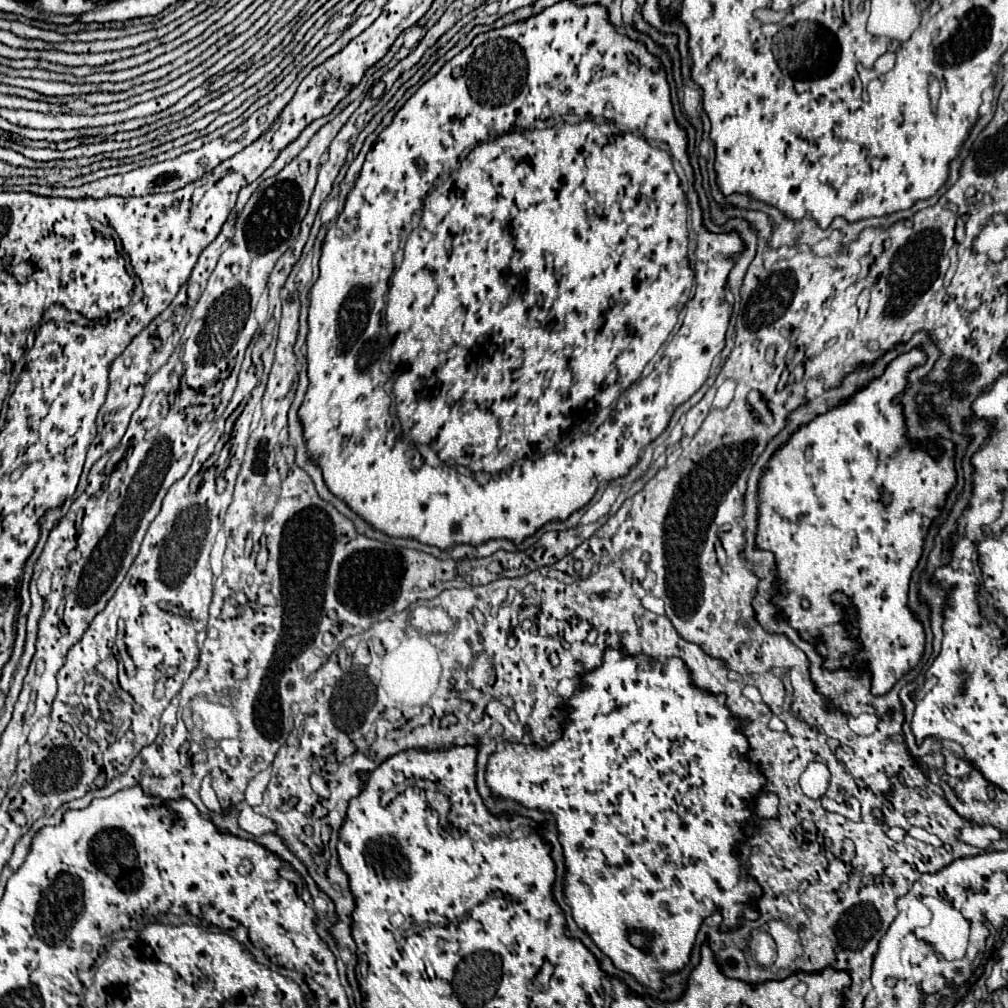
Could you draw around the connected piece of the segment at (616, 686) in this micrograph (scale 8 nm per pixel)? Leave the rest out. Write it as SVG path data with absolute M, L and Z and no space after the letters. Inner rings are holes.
M606 649L604 651L604 663L600 669L586 673L580 683L576 683L574 695L568 699L568 705L574 707L574 711L570 713L570 723L564 725L564 737L560 741L556 741L554 745L550 745L548 749L542 749L538 745L510 745L504 743L504 749L494 753L488 761L486 767L486 781L492 789L494 795L498 797L506 797L512 799L516 803L522 803L526 807L534 807L534 809L542 809L542 811L552 811L556 815L556 823L558 823L558 831L560 831L560 843L564 847L564 857L566 857L566 879L564 879L564 897L566 903L572 907L572 915L574 921L578 923L578 927L582 927L584 931L588 931L588 935L594 939L594 943L614 961L614 965L630 975L634 975L642 985L652 987L656 991L662 989L662 977L682 969L688 963L692 945L696 941L696 933L700 929L700 923L706 915L710 915L716 907L720 907L722 911L722 929L728 931L730 927L734 927L738 923L740 917L746 919L756 919L758 913L752 905L748 905L750 897L760 897L762 891L758 887L758 883L748 877L746 881L742 881L738 877L740 871L740 863L738 859L730 853L732 845L744 839L744 833L740 829L742 823L750 823L754 819L754 795L762 791L764 785L764 777L758 771L756 765L750 765L744 755L748 751L748 743L746 737L738 731L738 721L732 719L730 711L724 705L724 695L708 695L700 689L694 687L684 661L678 657L666 659L666 661L650 661L646 657L624 657L622 651L618 649ZM636 663L646 663L648 669L646 671L636 671ZM732 747L736 747L740 751L738 759L730 757ZM628 927L638 927L638 929L648 929L652 931L652 945L650 945L650 953L644 953L636 947L632 947L626 941L626 929Z

